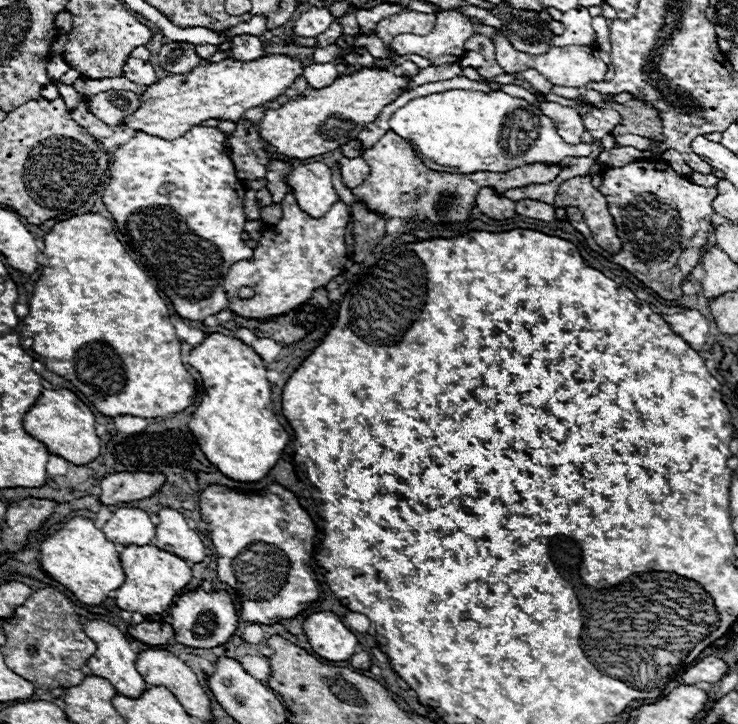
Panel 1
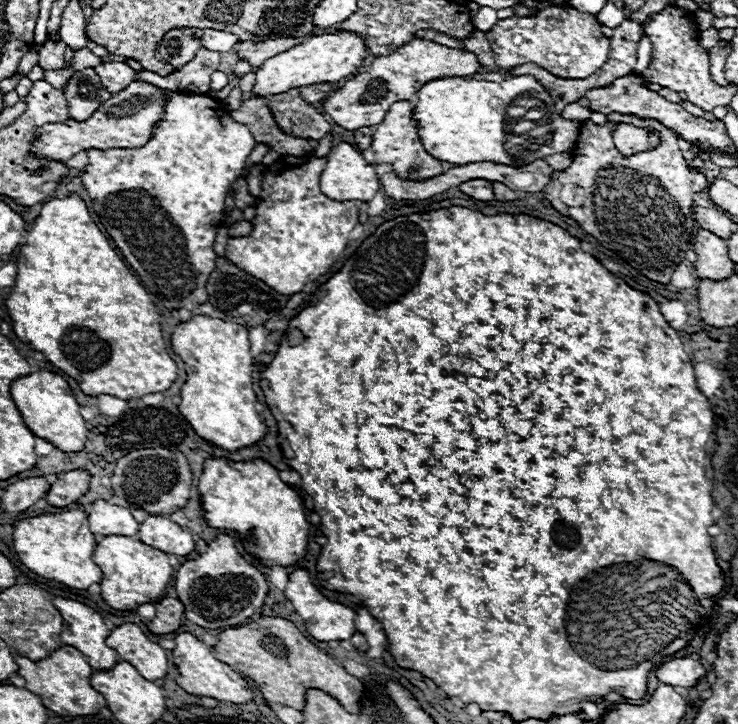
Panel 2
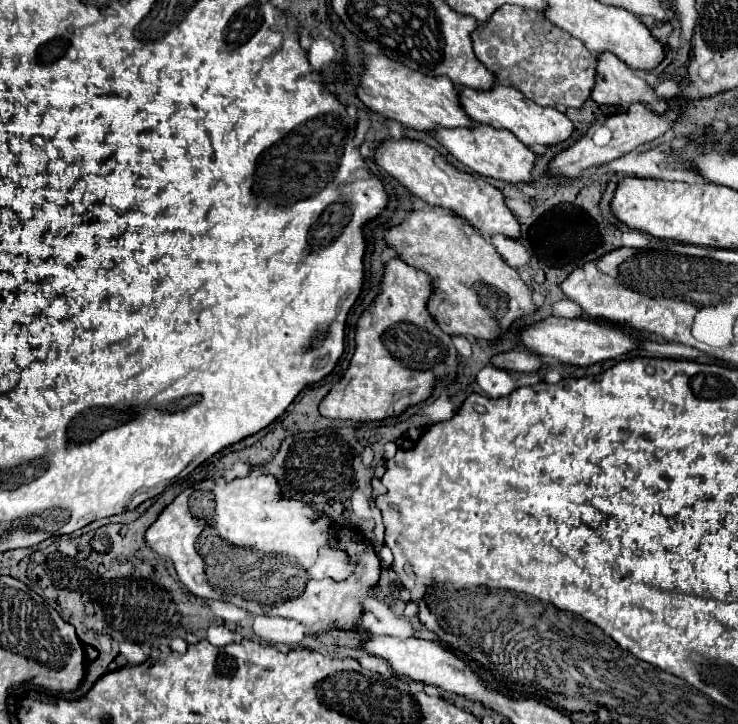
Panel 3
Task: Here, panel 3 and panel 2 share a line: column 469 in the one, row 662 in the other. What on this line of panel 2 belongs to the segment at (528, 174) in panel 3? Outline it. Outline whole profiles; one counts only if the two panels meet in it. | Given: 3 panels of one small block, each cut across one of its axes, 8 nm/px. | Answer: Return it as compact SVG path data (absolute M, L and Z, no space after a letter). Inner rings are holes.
M128 622L116 626L108 634L106 644L114 648L122 660L128 660L142 676L148 676L148 680L166 676L168 658L164 648L148 640L148 636L142 632L138 624Z

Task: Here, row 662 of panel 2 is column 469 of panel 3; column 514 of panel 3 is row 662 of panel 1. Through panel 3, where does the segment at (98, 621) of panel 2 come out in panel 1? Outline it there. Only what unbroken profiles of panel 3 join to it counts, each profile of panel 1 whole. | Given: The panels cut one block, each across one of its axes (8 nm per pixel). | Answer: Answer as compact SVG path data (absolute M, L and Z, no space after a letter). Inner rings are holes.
M90 620L88 624L84 624L84 632L88 634L88 638L92 638L96 642L96 656L92 656L92 660L88 660L92 674L106 678L110 684L114 684L118 694L130 696L130 698L140 698L144 694L144 690L148 688L148 684L140 676L140 672L136 670L136 656L138 654L130 648L130 642L126 640L126 636L116 626L102 622L102 620Z

